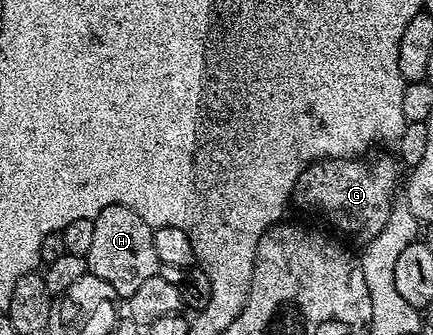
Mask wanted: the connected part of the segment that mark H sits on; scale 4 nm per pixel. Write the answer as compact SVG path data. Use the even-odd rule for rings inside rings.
M104 205L93 220L93 240L86 256L88 274L105 279L105 283L113 287L116 298L129 298L141 283L145 283L145 279L160 272L157 247L153 247L155 230L151 228L150 221L141 219L141 215L128 205Z

